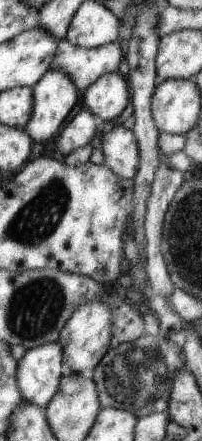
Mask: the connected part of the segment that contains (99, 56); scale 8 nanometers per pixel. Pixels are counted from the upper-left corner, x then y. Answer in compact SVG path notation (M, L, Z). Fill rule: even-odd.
M63 37L56 46L56 51L49 63L49 69L66 74L73 81L77 91L83 92L97 77L117 69L118 62L124 57L120 53L118 44L119 41L114 40L95 48L81 48L80 46L68 43Z

